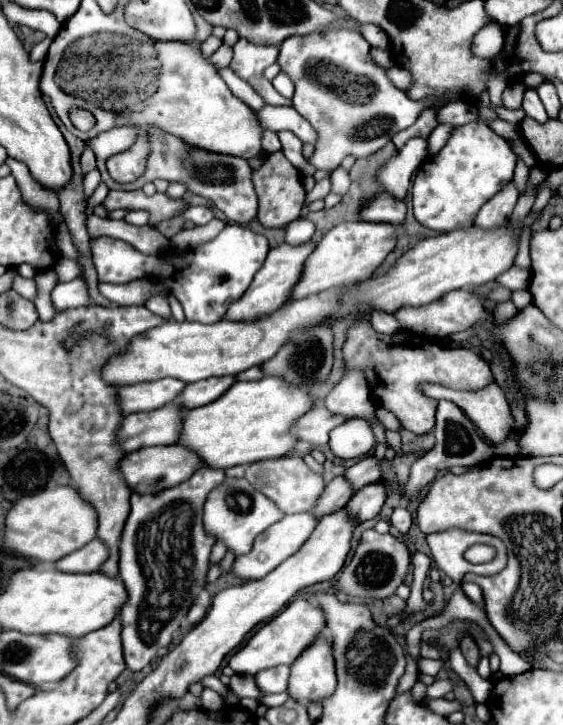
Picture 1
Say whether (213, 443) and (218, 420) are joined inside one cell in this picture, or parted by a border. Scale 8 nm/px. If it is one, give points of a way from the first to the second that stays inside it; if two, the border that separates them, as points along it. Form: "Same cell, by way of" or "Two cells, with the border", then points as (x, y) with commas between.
Same cell, by way of (216, 432)

